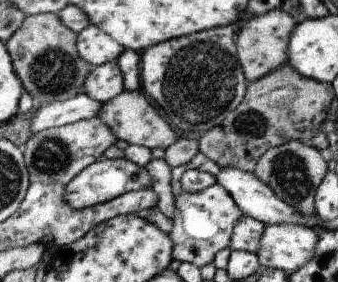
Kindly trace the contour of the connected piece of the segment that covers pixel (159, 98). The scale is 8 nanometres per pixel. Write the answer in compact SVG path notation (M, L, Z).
M216 26L179 36L139 53L139 88L164 113L176 130L198 136L220 125L242 100L247 82L236 58L236 26Z

